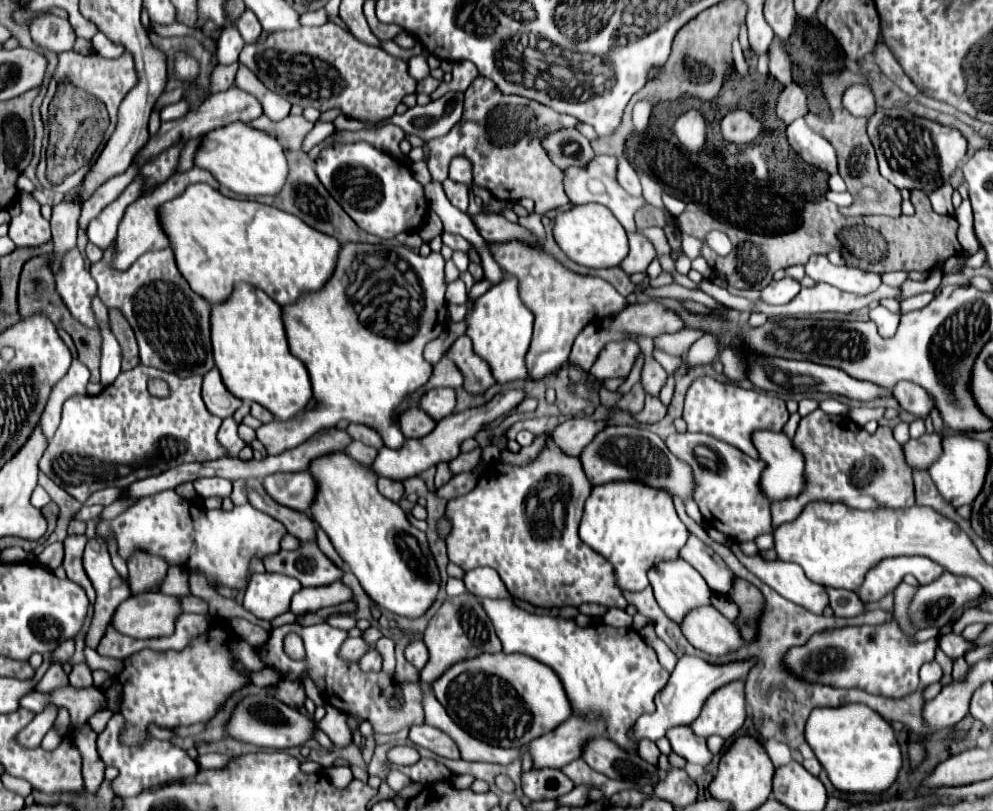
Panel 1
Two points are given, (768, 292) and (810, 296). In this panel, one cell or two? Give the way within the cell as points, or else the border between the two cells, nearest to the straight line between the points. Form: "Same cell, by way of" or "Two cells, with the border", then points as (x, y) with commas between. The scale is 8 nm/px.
Two cells, with the border (782, 305), (792, 301), (801, 291), (801, 287)

